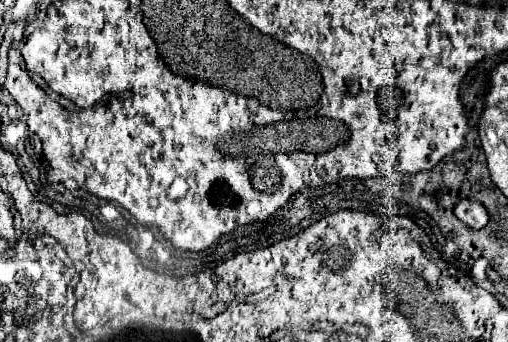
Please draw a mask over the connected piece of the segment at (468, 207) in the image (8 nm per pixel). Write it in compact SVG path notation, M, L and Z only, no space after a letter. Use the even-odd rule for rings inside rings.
M458 200L454 206L454 214L458 220L474 230L482 229L489 221L488 210L478 200Z

